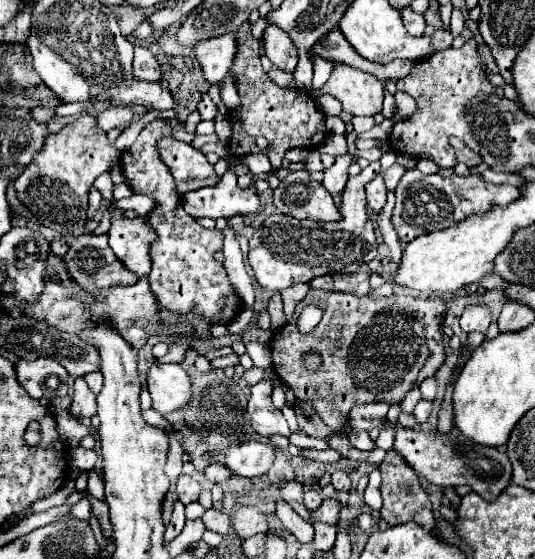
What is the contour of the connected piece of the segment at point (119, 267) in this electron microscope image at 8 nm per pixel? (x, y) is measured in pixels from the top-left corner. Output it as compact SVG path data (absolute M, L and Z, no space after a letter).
M83 234L75 238L67 238L69 242L69 252L63 256L65 266L71 274L71 278L85 290L99 290L99 288L111 288L111 286L129 286L139 280L135 272L127 270L121 260L113 254L113 250L107 244L107 234L93 236L93 234Z

